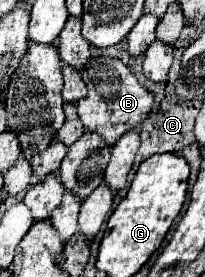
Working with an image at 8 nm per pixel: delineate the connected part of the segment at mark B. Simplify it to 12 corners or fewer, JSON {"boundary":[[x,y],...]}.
{"boundary":[[91,54],[77,102],[113,146],[151,114],[153,94],[117,58]]}

